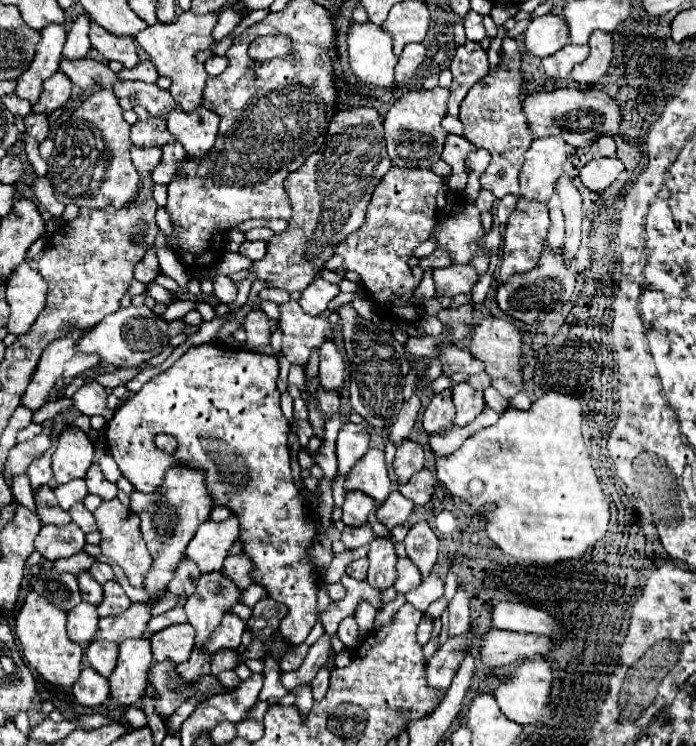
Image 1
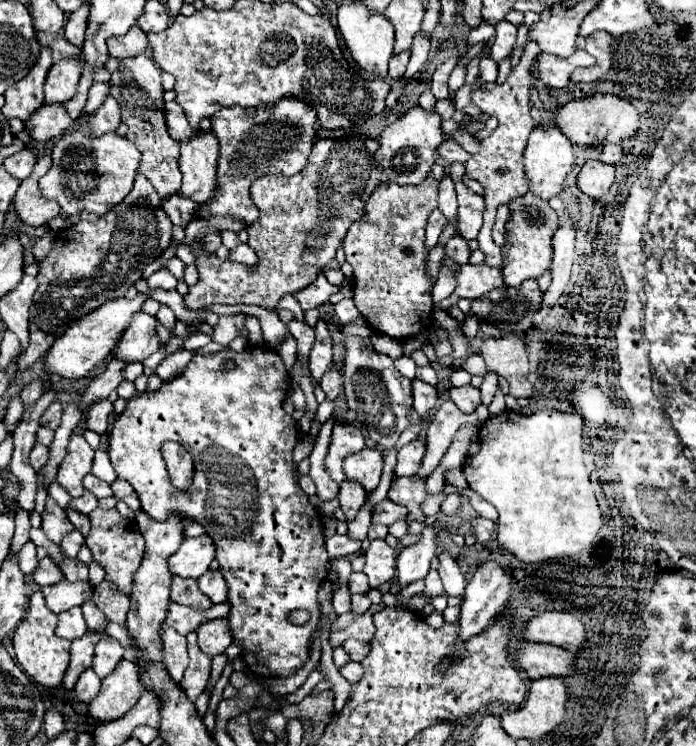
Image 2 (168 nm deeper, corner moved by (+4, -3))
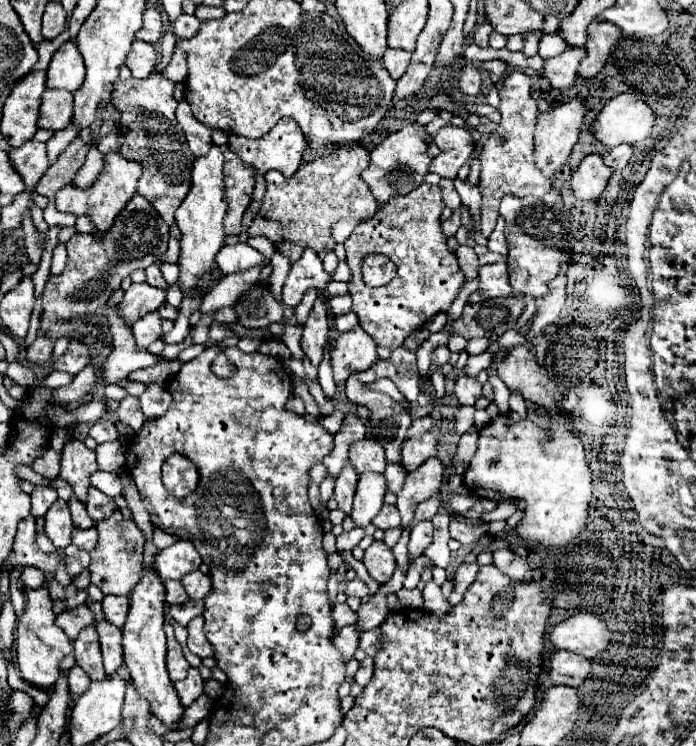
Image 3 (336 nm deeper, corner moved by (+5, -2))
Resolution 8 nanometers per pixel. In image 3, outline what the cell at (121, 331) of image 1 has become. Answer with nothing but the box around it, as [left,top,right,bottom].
[134,311,162,349]

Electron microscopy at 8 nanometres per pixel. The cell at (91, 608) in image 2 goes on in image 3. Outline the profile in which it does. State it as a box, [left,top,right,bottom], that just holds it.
[74,625,106,681]

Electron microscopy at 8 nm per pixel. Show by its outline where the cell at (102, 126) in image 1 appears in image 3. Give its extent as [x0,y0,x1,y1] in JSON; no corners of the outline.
[56,153,142,233]

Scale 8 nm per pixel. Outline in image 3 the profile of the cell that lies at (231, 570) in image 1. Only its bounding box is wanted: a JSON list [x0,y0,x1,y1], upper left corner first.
[180,571,212,599]

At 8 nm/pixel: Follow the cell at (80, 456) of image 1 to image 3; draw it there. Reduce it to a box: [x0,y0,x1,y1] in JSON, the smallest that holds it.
[60,439,98,503]

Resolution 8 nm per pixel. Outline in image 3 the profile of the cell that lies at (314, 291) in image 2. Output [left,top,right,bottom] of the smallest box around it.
[282,249,332,309]

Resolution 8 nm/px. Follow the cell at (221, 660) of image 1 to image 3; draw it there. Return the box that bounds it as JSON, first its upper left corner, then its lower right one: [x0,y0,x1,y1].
[174,667,204,707]

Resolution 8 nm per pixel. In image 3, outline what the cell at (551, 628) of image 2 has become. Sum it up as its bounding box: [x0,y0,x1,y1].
[548,613,612,659]

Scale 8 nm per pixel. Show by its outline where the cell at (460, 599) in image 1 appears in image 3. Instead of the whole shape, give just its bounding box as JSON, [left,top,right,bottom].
[424,501,450,567]

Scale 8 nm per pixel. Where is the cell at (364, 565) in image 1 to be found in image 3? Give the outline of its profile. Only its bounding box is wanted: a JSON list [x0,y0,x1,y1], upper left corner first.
[346,579,368,597]

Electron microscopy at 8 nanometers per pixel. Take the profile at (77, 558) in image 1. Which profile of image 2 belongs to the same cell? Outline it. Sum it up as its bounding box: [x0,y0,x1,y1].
[33,558,65,586]

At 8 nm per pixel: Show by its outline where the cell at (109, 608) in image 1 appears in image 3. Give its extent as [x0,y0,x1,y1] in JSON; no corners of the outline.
[102,595,130,627]

